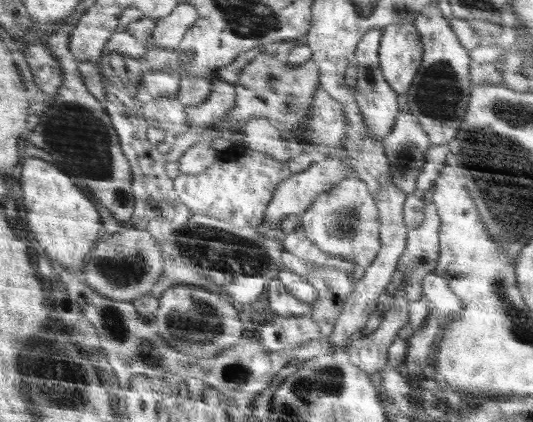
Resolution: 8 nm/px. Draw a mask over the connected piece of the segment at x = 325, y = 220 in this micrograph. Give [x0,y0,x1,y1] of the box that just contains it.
[300,173,381,268]

